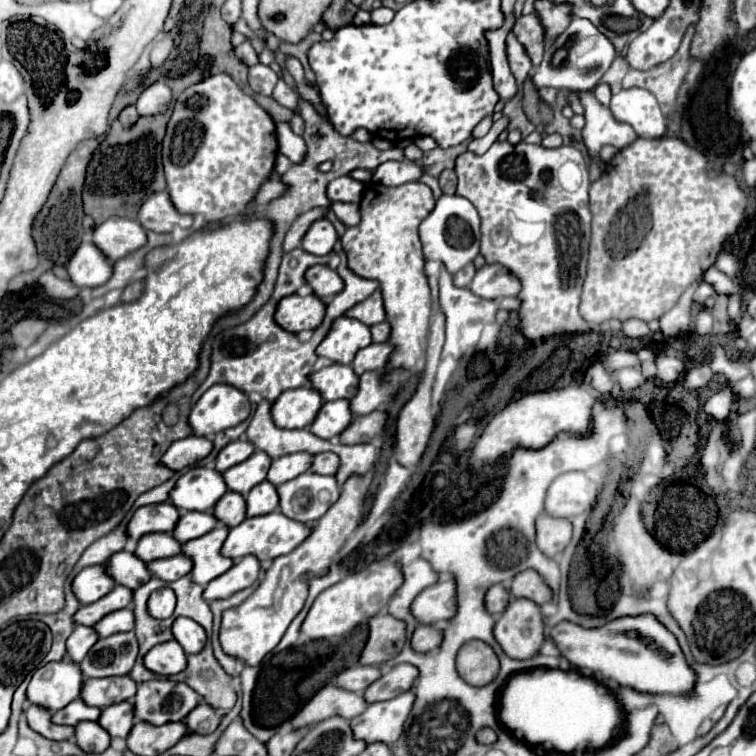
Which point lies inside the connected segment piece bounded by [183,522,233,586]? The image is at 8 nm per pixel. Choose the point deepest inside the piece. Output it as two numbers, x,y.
208,562

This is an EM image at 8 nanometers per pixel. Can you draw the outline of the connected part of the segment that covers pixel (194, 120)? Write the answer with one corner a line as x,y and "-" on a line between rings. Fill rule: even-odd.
217,74
217,76
209,76
199,84
189,86
175,102
173,108
173,116
169,120
167,126
167,134
163,138
163,168
165,168
165,178
167,178
167,190
171,196
171,202
175,204
175,208
183,214
191,214
191,216
205,216
207,222
223,222
227,218
235,218
239,214
243,214
247,210
247,204
251,202
251,198
257,194
257,188
263,184
263,180
271,174
273,166
275,166
275,156
277,156
277,136
275,136
275,124
271,120
271,116
247,94
241,92
241,88
233,82
231,76
227,74

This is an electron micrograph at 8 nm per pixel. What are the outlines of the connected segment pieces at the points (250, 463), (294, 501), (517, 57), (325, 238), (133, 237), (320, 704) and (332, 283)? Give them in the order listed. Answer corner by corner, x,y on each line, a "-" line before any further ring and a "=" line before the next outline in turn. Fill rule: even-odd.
255,450
253,456
249,456
245,462
223,472
223,478
229,486
229,490
247,496
253,486
261,484
267,478
269,466
271,466
271,458
267,454
263,454
261,450
=
307,470
281,484
277,492
281,498
279,506
285,516
303,524
315,524
339,500
341,488
335,476
321,476
=
515,34
507,36
507,58
511,64
511,72
517,78
517,84
521,86
521,82
531,74
531,60
527,58
527,52
523,48
523,44
515,38
=
321,218
311,224
311,230
305,234
305,238
301,242
301,248
311,254
323,256
323,254
333,252
333,246
337,240
339,240
339,236
337,236
333,224
327,218
=
107,218
101,226
93,230
93,242
101,248
107,260
117,262
127,254
145,246
147,236
137,220
=
333,684
323,686
305,706
303,710
291,720
295,728
317,724
331,716
343,716
347,720
359,716
367,708
363,694
355,694
351,690
337,688
=
321,264
309,268
307,274
305,274
305,278
307,278
307,284
313,286
313,292
315,292
317,296
321,296
321,298
335,296
335,294
339,294
339,292
343,290
343,286
345,286
345,282
343,282
343,278
337,274
337,270
331,270
329,266
321,266

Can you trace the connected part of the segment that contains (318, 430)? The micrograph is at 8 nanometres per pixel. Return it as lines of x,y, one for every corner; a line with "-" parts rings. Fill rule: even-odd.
349,400
325,402
315,422
309,426
309,430
319,438
331,440
333,436
339,436
351,424
351,420
353,420
353,412

